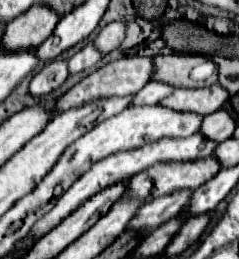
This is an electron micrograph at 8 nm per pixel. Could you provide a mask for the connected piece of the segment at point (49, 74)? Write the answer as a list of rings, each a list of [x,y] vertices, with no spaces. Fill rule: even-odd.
[[[52,60],[42,70],[38,70],[30,82],[30,92],[34,96],[48,94],[50,90],[58,88],[68,78],[68,66],[64,60]]]

